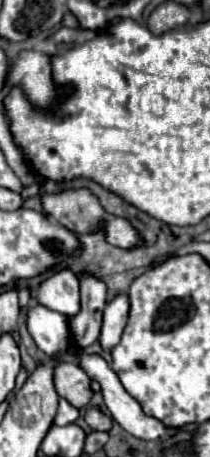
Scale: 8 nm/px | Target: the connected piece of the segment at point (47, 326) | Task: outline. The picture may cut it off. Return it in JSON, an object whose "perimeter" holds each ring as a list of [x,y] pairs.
{"perimeter":[[[35,305],[27,309],[27,329],[45,355],[55,355],[69,347],[67,317],[47,309],[45,305]]]}

